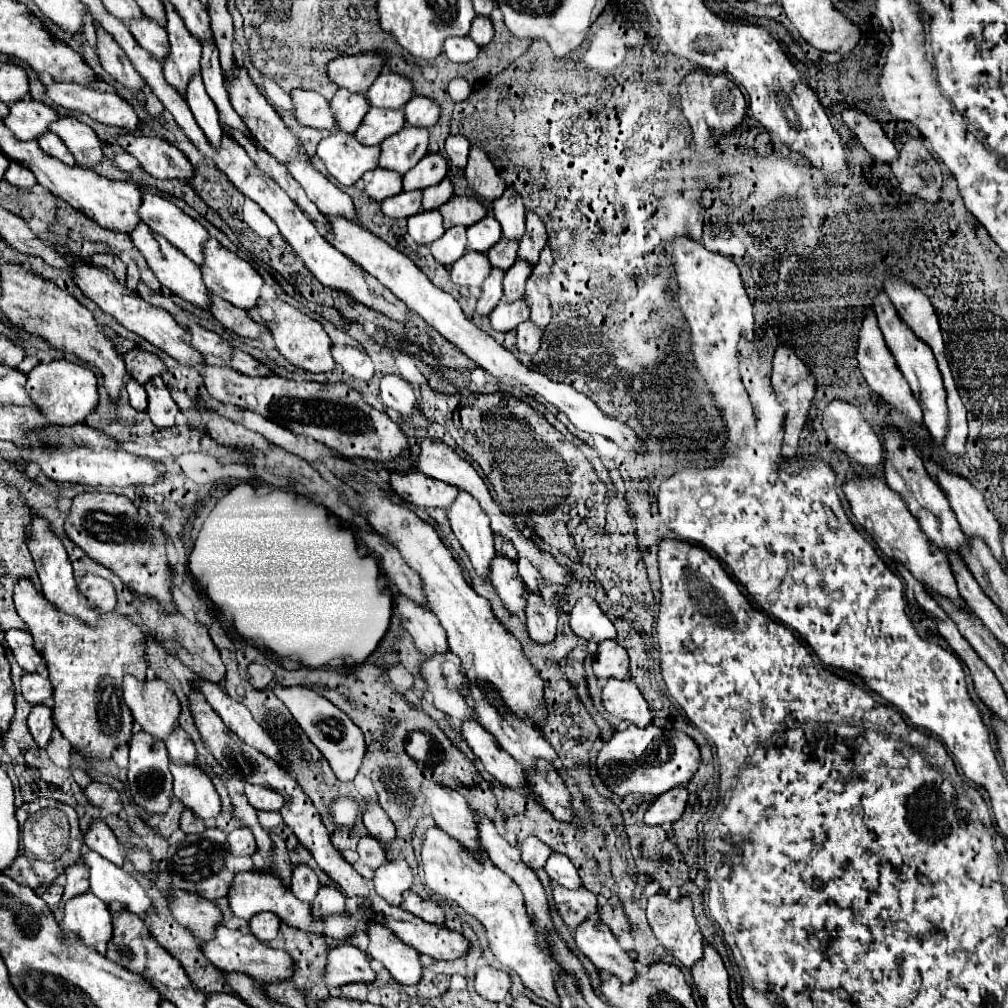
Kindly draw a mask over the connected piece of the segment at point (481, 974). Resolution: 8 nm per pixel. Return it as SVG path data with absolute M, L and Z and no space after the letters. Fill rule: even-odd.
M483 966L477 970L475 990L477 990L477 994L481 994L483 998L487 998L491 1002L501 1002L511 990L511 978L503 970Z

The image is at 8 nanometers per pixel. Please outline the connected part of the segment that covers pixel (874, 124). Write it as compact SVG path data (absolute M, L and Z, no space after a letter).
M845 108L841 116L843 116L843 122L857 134L865 150L873 154L877 160L883 160L889 164L893 158L897 158L897 150L893 142L887 138L887 134L883 132L879 120L867 116L859 108Z

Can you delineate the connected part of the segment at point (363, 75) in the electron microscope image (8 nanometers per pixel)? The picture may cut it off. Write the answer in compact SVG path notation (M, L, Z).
M385 52L339 56L327 64L327 74L339 88L347 88L351 92L365 92L381 74L385 62Z

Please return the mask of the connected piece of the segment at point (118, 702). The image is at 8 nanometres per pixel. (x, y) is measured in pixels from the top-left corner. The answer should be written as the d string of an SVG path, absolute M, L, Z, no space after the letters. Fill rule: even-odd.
M21 578L15 584L13 600L15 600L17 614L27 624L33 636L35 650L41 654L41 658L49 668L49 680L53 684L53 700L55 700L53 704L55 726L71 742L71 746L77 748L89 762L111 758L113 750L117 750L121 744L127 744L131 738L133 716L131 716L131 710L125 706L125 700L121 694L121 682L125 674L145 678L147 636L129 616L123 616L119 612L97 612L97 624L87 626L79 618L67 616L61 610L57 610L47 598L43 598L43 594L27 578Z

